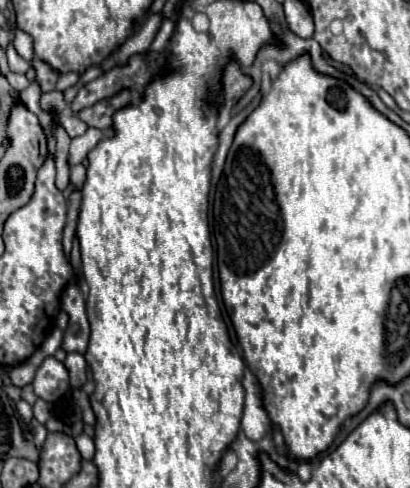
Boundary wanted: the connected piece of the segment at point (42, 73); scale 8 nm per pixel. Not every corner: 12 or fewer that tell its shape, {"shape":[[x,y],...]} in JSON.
{"shape":[[32,60],[42,92],[56,86],[58,72],[40,60]]}

